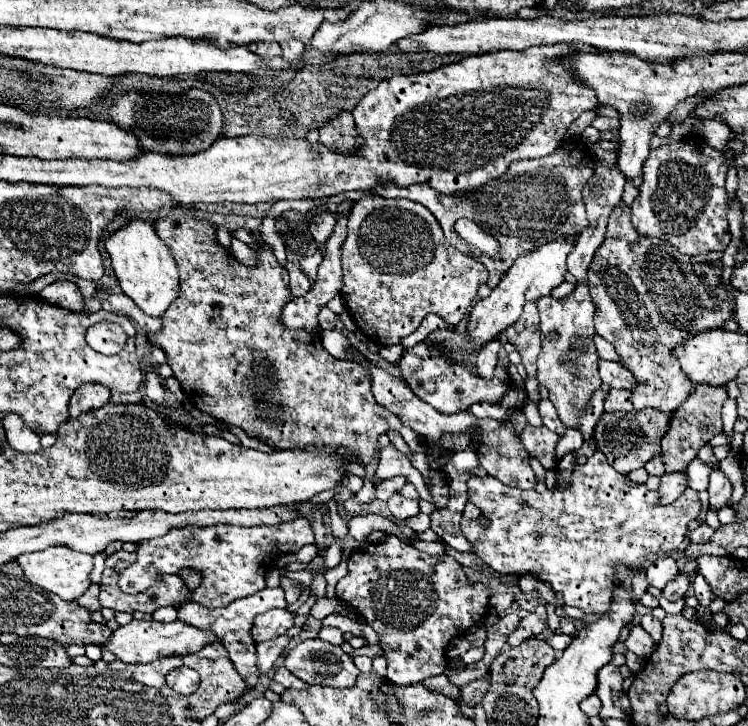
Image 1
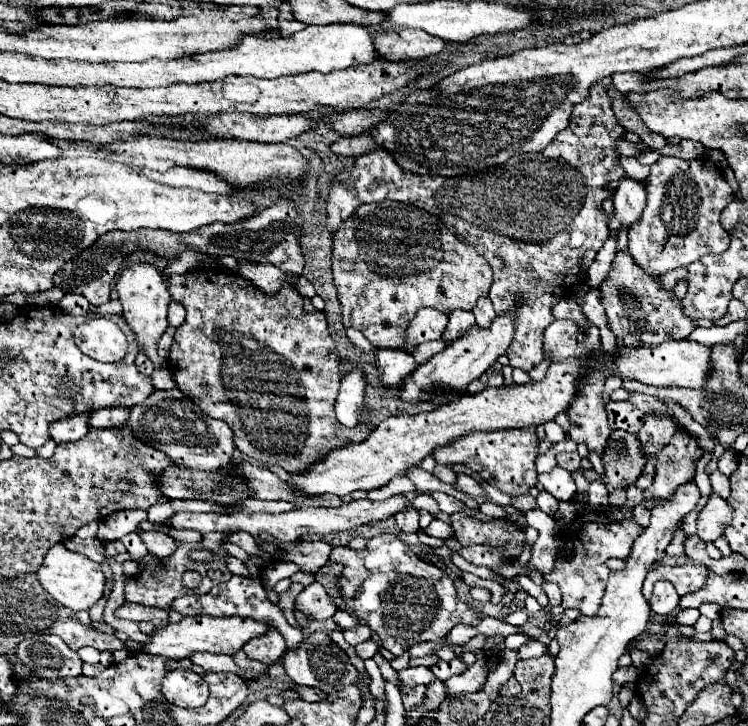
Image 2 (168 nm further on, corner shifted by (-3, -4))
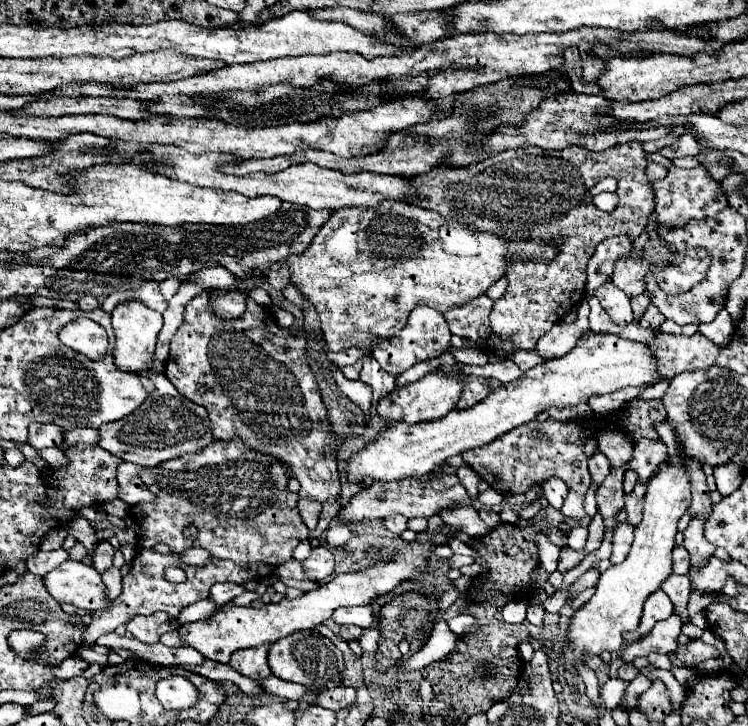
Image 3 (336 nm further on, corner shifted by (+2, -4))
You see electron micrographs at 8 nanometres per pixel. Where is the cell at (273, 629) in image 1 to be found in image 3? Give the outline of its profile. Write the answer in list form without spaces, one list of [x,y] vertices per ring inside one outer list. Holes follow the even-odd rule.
[[[265,645],[265,647],[249,647],[249,649],[235,651],[231,655],[229,665],[233,669],[237,669],[241,675],[249,677],[249,679],[265,679],[265,677],[271,677],[273,673],[269,671],[269,663],[267,663],[269,647],[271,645]]]

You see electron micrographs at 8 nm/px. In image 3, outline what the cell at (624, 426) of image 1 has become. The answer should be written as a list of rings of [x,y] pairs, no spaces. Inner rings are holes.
[[[619,467],[619,469],[611,469],[611,473],[605,477],[605,481],[599,485],[597,489],[597,509],[603,515],[605,527],[615,529],[615,515],[617,511],[623,507],[623,475],[625,475],[627,467]]]

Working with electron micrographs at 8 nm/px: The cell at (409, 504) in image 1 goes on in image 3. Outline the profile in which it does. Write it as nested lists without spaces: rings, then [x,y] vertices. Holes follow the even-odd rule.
[[[395,515],[395,517],[387,517],[385,519],[385,527],[389,531],[393,531],[395,535],[401,535],[407,529],[407,519],[403,515]]]

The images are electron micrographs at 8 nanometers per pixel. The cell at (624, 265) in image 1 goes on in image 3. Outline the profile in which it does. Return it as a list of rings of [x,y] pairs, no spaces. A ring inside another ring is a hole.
[[[641,439],[641,443],[635,443],[633,459],[629,461],[629,469],[639,473],[639,483],[647,481],[653,469],[667,459],[665,443],[661,439]]]

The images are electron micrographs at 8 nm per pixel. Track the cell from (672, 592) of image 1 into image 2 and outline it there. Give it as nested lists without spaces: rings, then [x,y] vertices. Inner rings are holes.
[[[688,559],[684,565],[680,567],[658,567],[658,577],[660,579],[670,579],[670,583],[676,587],[678,595],[688,595],[698,591],[698,587],[704,587],[710,569],[700,563],[700,561],[692,561]]]

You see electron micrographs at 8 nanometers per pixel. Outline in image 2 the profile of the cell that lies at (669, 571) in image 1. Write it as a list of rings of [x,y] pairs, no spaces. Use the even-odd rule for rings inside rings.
[[[658,581],[658,583],[654,585],[652,597],[650,597],[652,613],[666,617],[666,615],[674,613],[674,609],[678,607],[678,601],[680,601],[680,595],[678,595],[676,589],[672,587],[672,583],[668,583],[668,581]]]

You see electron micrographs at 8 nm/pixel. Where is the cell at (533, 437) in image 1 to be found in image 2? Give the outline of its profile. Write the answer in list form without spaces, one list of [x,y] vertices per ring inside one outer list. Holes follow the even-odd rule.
[[[556,467],[556,469],[548,471],[548,473],[542,473],[538,477],[538,481],[542,483],[544,491],[554,495],[558,501],[570,501],[574,497],[574,493],[576,493],[576,485],[574,485],[572,475],[562,467]]]

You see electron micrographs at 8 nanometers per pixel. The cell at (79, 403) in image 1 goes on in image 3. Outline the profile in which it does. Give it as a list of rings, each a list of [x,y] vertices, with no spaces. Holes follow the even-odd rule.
[[[31,423],[29,425],[29,445],[35,449],[43,447],[61,447],[63,443],[63,433],[61,427],[49,425],[49,423]]]

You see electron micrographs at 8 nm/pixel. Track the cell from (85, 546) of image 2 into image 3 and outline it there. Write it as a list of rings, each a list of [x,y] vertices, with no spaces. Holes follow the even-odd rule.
[[[57,549],[57,551],[49,551],[49,553],[43,553],[43,551],[35,551],[27,559],[27,569],[31,573],[37,573],[37,575],[45,575],[49,573],[51,569],[55,569],[59,563],[67,561],[69,559],[69,551],[65,549]]]

